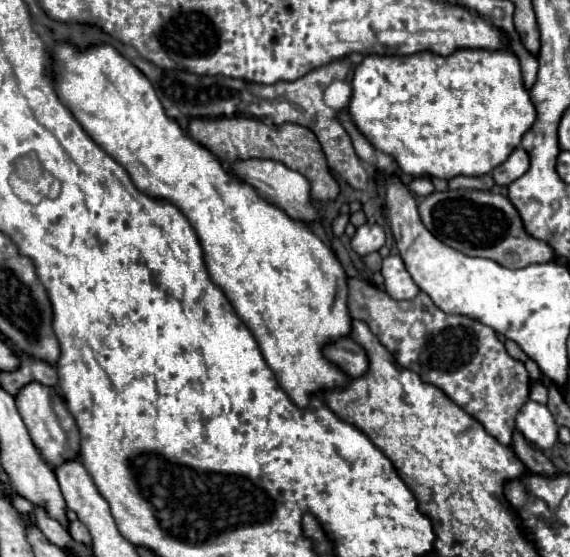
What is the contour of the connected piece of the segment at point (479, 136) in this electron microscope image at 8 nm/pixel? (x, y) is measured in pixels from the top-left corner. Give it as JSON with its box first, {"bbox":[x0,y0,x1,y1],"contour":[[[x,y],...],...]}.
{"bbox":[349,49,535,179],"contour":[[[457,49],[447,57],[441,57],[437,53],[431,51],[421,51],[421,53],[413,53],[413,55],[403,55],[403,57],[389,57],[389,55],[367,55],[355,69],[353,81],[353,97],[349,101],[349,117],[355,123],[355,127],[359,129],[359,133],[379,151],[391,155],[397,165],[401,167],[403,173],[413,175],[413,177],[423,177],[423,175],[431,175],[431,177],[439,177],[439,179],[453,179],[457,175],[485,175],[489,171],[493,171],[497,165],[501,165],[509,153],[521,143],[521,137],[529,131],[529,127],[535,123],[535,107],[529,99],[527,89],[523,87],[523,79],[521,79],[521,65],[519,65],[519,57],[511,51],[511,49],[499,49],[499,51],[487,51],[487,49]]]}

